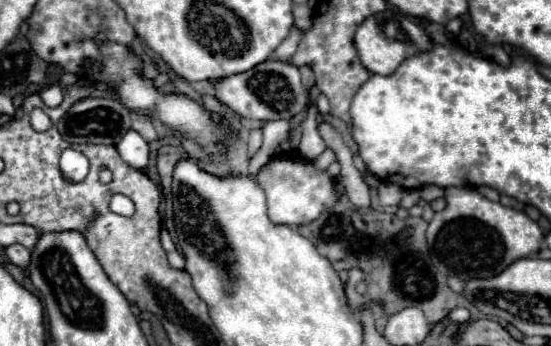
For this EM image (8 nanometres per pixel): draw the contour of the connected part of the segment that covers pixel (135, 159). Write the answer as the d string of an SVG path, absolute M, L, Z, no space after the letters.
M130 129L116 145L120 157L136 169L146 169L148 165L148 143L140 137L138 131Z

